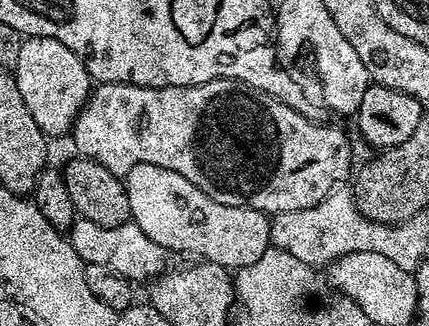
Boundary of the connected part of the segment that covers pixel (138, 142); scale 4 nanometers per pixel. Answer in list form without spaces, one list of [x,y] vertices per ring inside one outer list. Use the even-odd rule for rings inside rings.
[[[215,79],[214,81],[206,81],[202,85],[190,85],[189,87],[139,87],[133,83],[101,83],[93,86],[92,94],[89,95],[88,100],[84,102],[84,108],[78,113],[75,123],[72,124],[72,130],[70,132],[70,140],[76,146],[75,154],[85,159],[97,159],[102,165],[106,165],[106,169],[110,169],[110,173],[121,177],[127,177],[130,173],[130,169],[134,169],[134,165],[158,165],[162,169],[170,169],[171,171],[177,171],[182,177],[186,177],[186,181],[190,185],[194,185],[198,189],[202,189],[202,193],[206,193],[206,197],[210,197],[214,201],[218,201],[222,205],[234,205],[235,207],[249,207],[255,211],[263,211],[265,213],[277,213],[283,211],[298,211],[302,209],[310,209],[311,206],[318,205],[323,199],[341,186],[353,174],[354,163],[352,167],[352,143],[348,140],[348,135],[344,131],[339,131],[336,127],[327,127],[326,124],[316,124],[314,120],[307,119],[309,116],[302,111],[294,110],[290,105],[286,105],[282,101],[278,101],[274,97],[270,97],[264,91],[259,91],[253,87],[247,87],[245,83],[239,83],[237,79]]]

